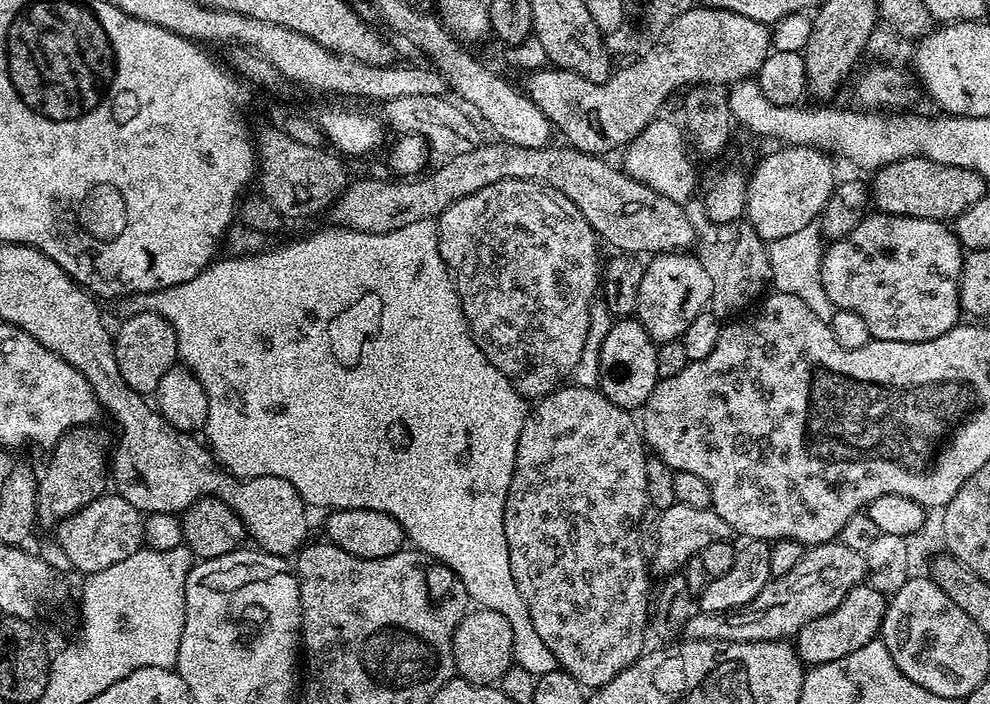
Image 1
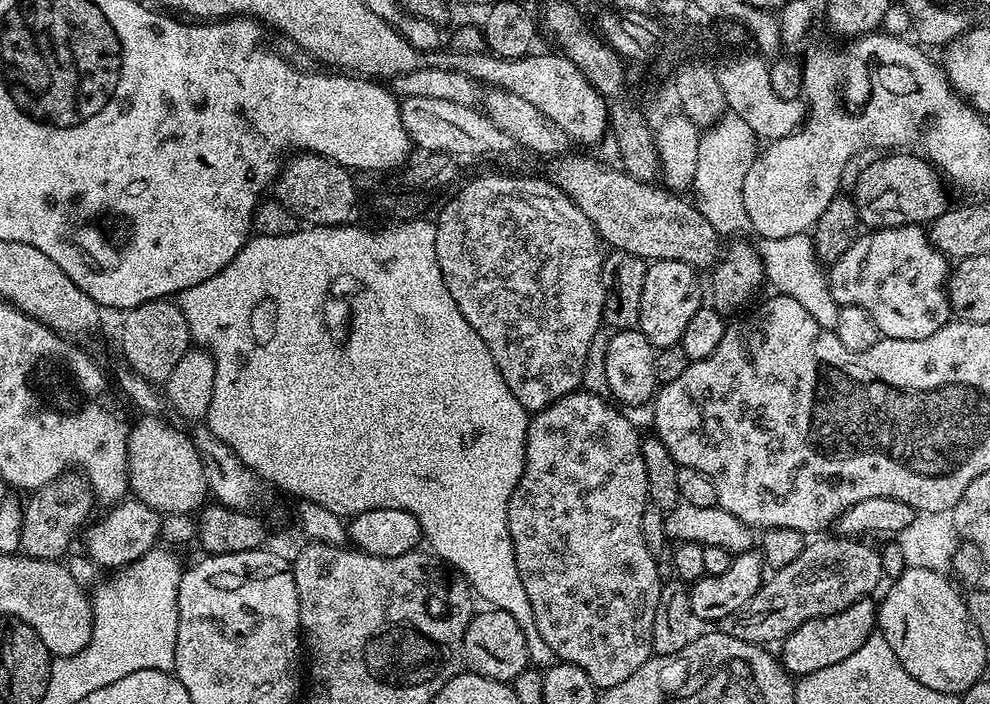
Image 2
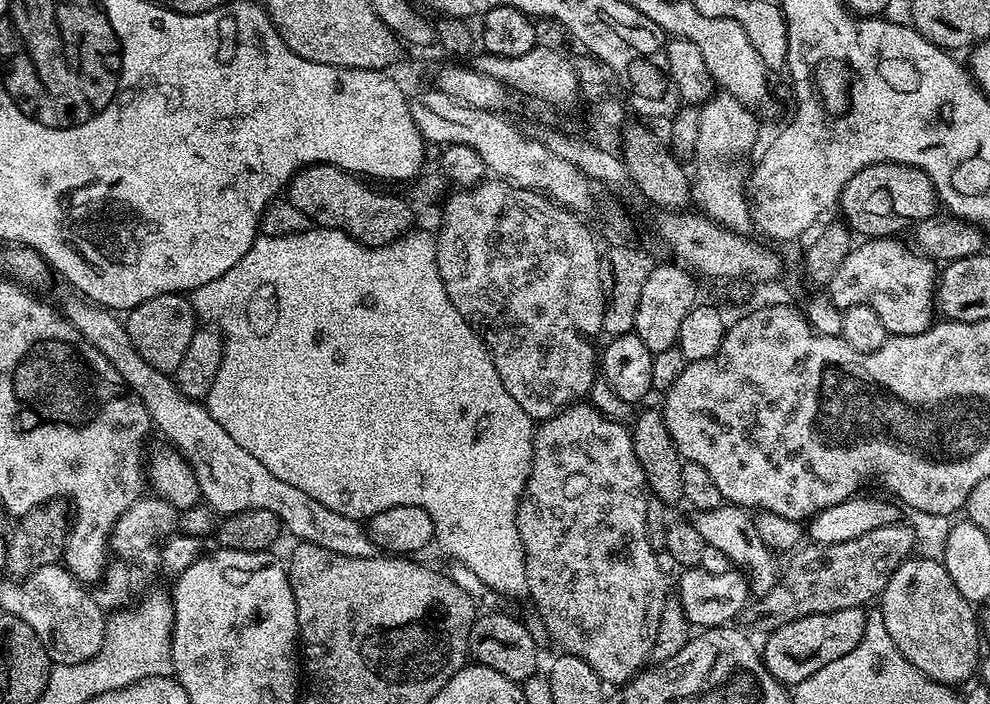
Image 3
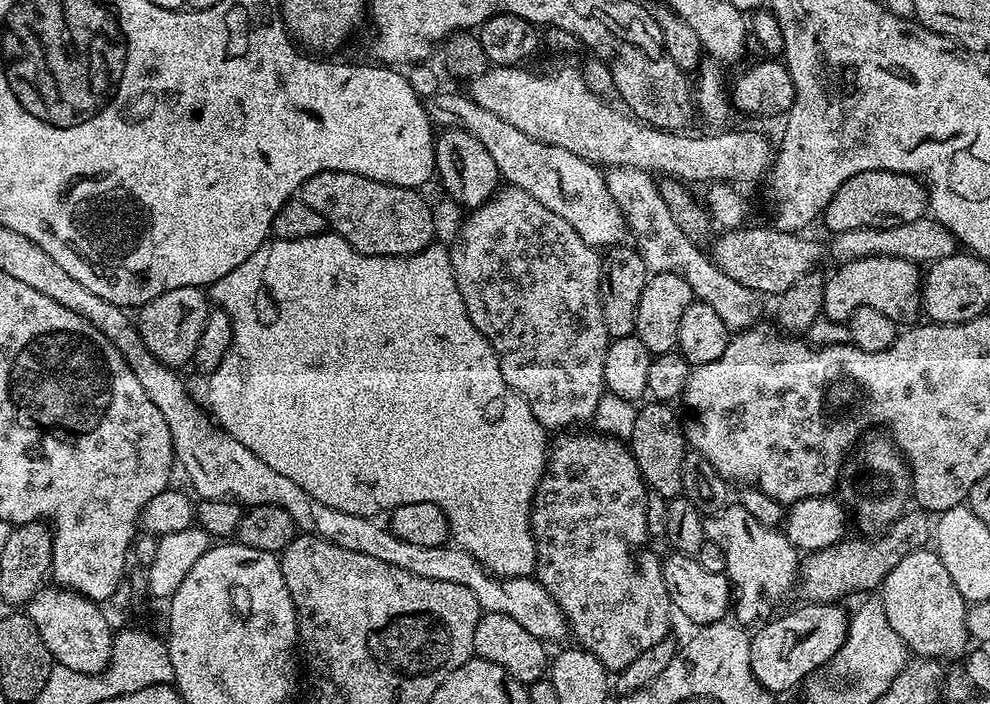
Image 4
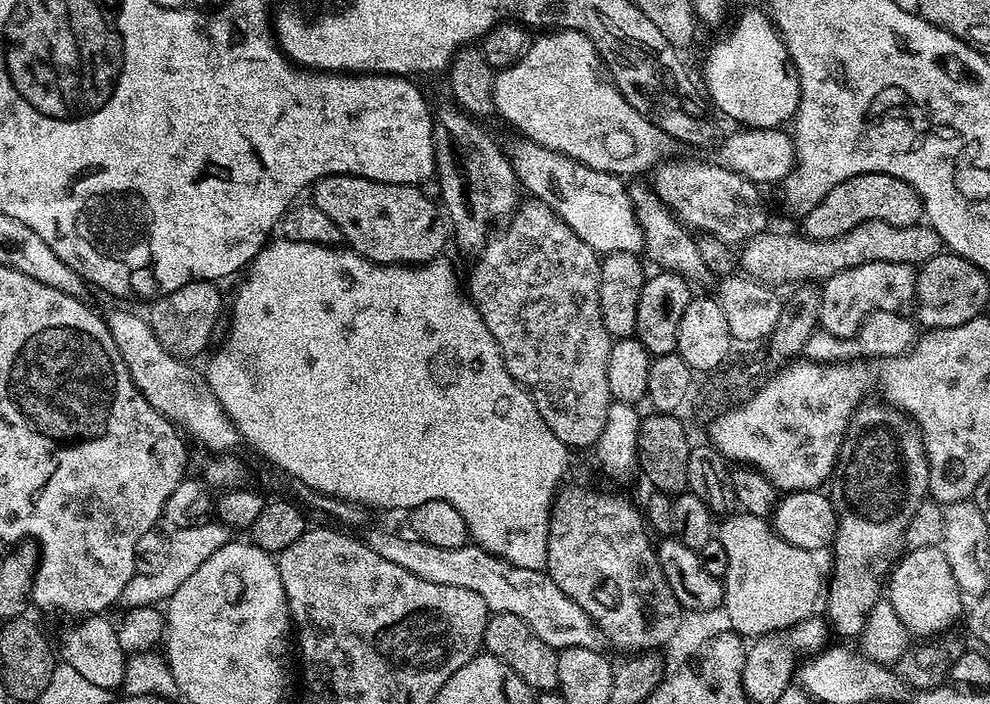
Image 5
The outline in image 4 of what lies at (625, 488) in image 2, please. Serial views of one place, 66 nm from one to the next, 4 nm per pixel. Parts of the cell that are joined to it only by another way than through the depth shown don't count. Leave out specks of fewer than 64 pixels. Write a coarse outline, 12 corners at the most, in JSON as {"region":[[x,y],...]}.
{"region":[[613,436],[551,441],[534,579],[621,672],[674,609]]}

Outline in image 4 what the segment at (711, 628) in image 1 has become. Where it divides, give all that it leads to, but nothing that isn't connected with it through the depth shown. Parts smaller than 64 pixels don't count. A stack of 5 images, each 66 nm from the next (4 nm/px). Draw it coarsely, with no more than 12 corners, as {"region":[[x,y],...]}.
{"region":[[929,513],[805,555],[798,592],[835,604],[879,589],[929,543]]}

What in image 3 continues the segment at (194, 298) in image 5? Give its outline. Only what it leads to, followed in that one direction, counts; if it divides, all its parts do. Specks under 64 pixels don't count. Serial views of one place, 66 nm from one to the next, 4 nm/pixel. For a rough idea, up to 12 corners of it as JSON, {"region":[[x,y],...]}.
{"region":[[187,295],[127,313],[134,350],[175,373],[198,327]]}

